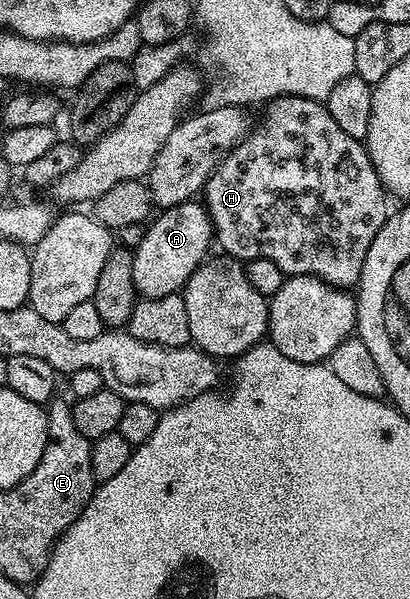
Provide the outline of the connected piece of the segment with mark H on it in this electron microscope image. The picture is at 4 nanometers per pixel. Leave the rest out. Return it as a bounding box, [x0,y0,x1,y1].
[201,96,389,289]

